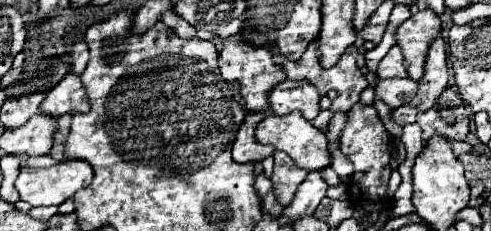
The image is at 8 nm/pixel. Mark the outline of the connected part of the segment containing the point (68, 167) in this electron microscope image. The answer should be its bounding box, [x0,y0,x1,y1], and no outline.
[16,160,92,206]

